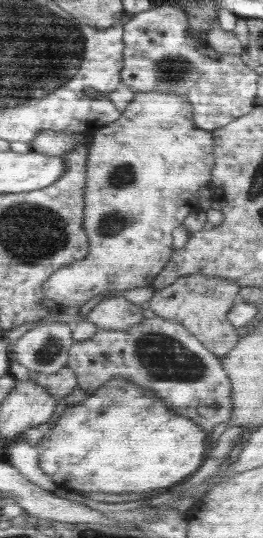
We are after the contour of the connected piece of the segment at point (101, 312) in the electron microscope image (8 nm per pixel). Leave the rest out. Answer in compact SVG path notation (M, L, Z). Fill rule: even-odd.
M121 295L106 297L89 312L87 320L99 329L126 330L145 319L141 305Z

